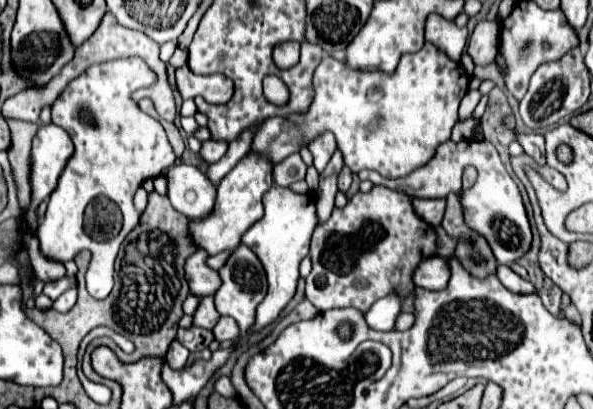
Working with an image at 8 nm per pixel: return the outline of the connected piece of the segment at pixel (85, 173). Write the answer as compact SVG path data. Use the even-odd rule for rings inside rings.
M141 58L95 64L83 76L75 78L59 96L59 100L51 106L53 124L69 132L75 144L75 154L67 162L55 192L49 196L45 220L37 228L39 248L45 258L63 264L67 260L73 260L81 250L89 250L93 258L85 278L87 290L93 298L109 296L113 288L113 262L117 258L119 246L125 236L139 224L141 214L133 206L135 192L145 180L165 174L165 170L171 168L177 160L159 120L147 116L131 98L137 88L145 86L139 84L141 74L135 74L137 68L133 66L147 64ZM81 108L93 112L97 128L81 122ZM89 202L91 214L95 214L91 228L85 218ZM111 212L121 216L103 216Z

